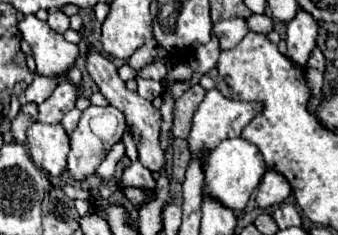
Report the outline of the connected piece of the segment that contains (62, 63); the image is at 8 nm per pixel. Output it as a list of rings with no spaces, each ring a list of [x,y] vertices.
[[[26,16],[18,28],[32,48],[36,72],[40,76],[60,76],[76,62],[80,54],[78,46],[66,42],[62,34],[56,34],[46,22],[38,20],[36,16]]]

